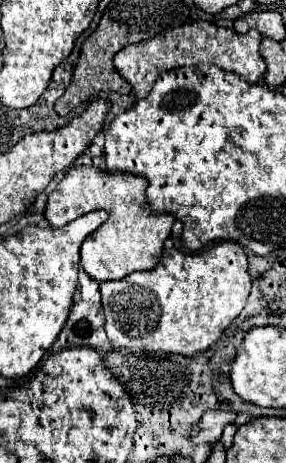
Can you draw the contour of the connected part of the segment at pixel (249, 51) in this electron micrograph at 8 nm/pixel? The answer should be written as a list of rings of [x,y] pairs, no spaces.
[[[196,20],[176,26],[152,40],[144,40],[122,48],[114,58],[114,66],[132,84],[132,92],[136,94],[136,98],[146,98],[146,94],[152,90],[152,84],[158,80],[162,72],[180,66],[214,64],[218,68],[244,76],[248,82],[260,82],[266,74],[266,62],[260,54],[258,42],[262,42],[262,34],[258,34],[258,30],[238,34],[230,28],[222,28],[206,20]]]

